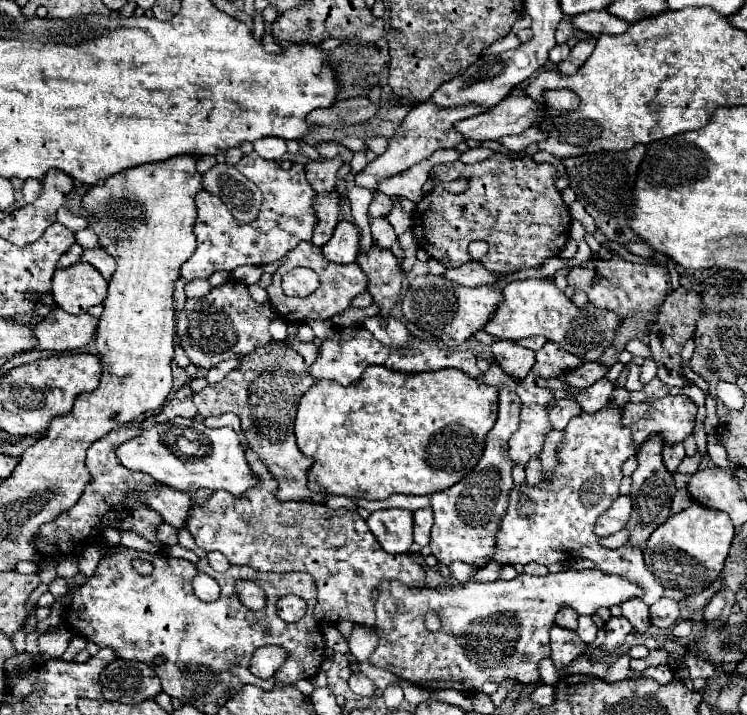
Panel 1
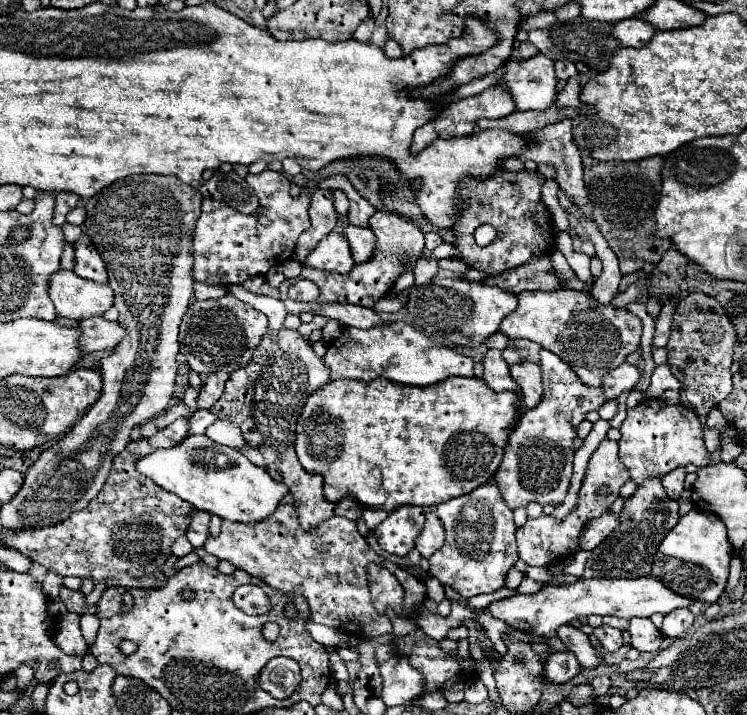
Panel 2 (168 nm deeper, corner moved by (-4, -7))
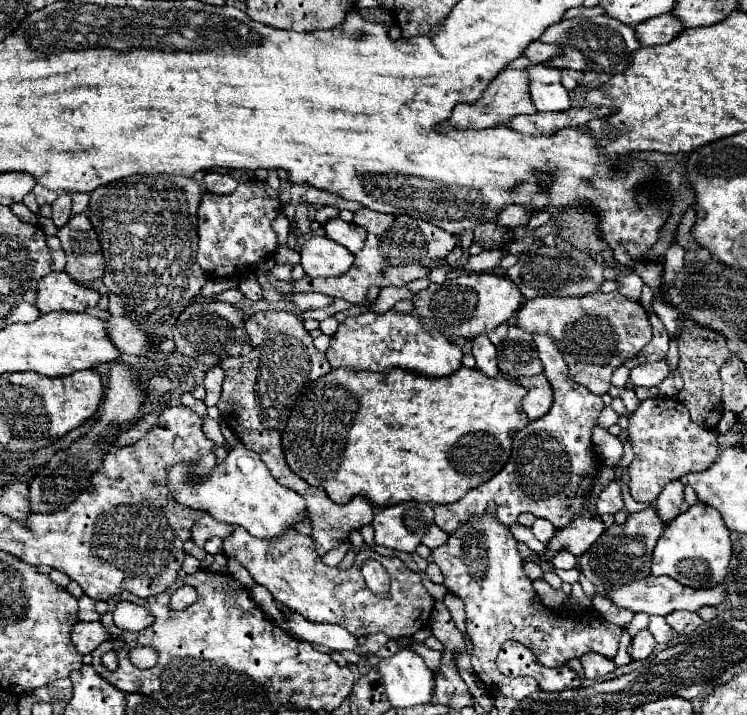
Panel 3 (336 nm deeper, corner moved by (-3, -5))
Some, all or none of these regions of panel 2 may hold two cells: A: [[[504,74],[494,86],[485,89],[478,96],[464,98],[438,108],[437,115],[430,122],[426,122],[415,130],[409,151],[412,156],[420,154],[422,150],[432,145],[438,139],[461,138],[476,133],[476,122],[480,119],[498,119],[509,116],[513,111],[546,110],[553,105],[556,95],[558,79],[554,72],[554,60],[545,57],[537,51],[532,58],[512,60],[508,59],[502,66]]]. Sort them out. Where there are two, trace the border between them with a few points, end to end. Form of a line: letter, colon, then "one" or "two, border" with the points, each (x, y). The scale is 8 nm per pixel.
A: two, border (497, 84), (509, 95), (515, 109)

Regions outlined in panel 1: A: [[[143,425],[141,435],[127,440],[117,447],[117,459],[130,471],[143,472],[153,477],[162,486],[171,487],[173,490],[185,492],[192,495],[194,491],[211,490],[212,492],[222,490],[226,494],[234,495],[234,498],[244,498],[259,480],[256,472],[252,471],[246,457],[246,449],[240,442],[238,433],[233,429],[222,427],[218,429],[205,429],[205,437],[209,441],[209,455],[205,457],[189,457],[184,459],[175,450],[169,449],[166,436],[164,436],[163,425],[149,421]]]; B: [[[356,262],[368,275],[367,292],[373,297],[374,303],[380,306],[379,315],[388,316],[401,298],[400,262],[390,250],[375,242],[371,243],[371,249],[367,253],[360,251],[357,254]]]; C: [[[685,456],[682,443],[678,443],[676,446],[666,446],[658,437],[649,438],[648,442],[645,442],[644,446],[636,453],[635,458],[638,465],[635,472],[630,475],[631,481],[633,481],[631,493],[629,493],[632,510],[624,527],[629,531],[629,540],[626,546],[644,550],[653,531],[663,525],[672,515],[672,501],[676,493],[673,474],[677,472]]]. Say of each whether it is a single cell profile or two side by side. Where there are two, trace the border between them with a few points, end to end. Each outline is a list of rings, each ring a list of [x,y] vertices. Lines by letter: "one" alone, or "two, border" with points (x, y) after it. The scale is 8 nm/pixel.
A: one
B: one
C: two, border (665, 445), (661, 450), (661, 458), (664, 467), (672, 474)

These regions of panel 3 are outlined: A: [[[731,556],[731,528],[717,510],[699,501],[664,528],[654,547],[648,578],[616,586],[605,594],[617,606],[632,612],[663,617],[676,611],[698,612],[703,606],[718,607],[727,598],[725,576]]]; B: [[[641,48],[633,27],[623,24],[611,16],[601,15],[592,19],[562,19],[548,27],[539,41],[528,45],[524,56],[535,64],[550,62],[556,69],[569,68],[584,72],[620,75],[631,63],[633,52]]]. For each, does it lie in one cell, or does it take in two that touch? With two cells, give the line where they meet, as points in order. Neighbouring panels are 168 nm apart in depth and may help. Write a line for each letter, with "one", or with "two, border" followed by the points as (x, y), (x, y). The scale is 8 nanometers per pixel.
A: two, border (651, 575), (668, 575), (684, 585), (695, 588), (712, 587), (718, 583), (724, 583)
B: two, border (539, 41), (556, 42), (560, 45), (560, 54), (548, 61)

